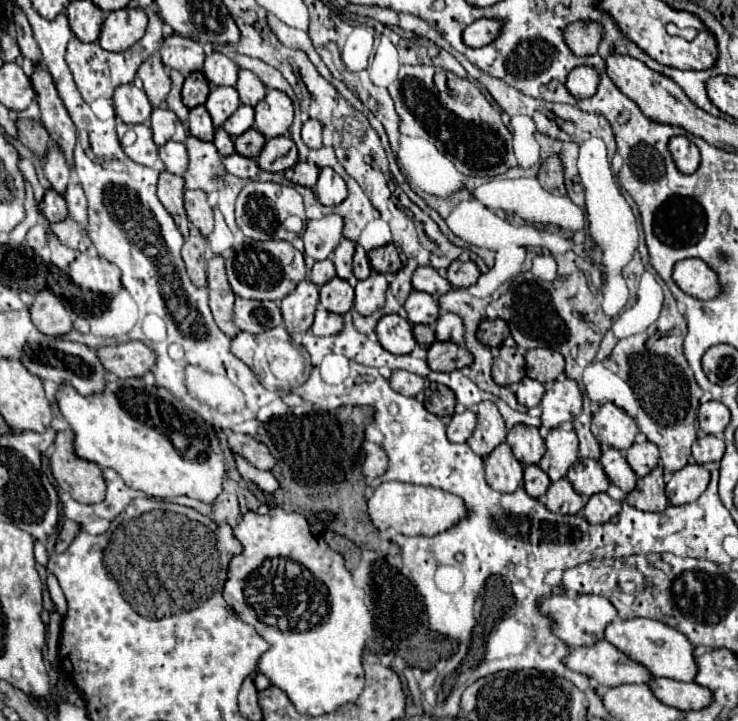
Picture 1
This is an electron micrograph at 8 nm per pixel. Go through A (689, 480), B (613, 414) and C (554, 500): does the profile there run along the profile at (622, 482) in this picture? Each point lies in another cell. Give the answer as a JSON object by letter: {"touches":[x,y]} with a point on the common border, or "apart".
{"A":"apart","B":{"touches":[614,448]},"C":"apart"}

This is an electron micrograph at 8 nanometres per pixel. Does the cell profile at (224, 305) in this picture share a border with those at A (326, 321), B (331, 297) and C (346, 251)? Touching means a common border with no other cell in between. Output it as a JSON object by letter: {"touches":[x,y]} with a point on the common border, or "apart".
{"A":"apart","B":"apart","C":"apart"}

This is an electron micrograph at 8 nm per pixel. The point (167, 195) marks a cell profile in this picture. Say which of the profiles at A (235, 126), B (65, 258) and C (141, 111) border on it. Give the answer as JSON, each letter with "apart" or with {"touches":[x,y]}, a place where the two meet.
{"A":"apart","B":"apart","C":"apart"}

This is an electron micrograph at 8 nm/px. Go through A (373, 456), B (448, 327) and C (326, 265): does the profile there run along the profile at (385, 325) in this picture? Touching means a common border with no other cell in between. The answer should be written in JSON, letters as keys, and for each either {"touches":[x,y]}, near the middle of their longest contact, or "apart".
{"A":"apart","B":"apart","C":"apart"}

